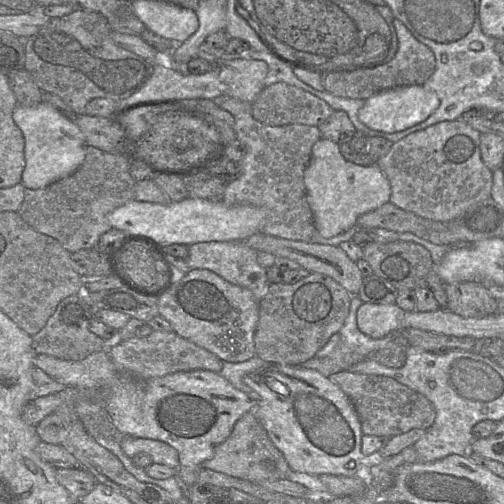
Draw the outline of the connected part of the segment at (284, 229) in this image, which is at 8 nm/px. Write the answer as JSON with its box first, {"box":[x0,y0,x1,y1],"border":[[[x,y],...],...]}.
{"box":[213,95,322,242],"border":[[[220,95],[213,99],[215,104],[230,112],[234,117],[236,137],[246,146],[246,154],[241,161],[241,176],[228,183],[222,201],[229,206],[252,205],[266,211],[262,233],[278,238],[310,242],[316,232],[314,217],[307,201],[304,172],[307,168],[313,145],[322,138],[318,126],[289,124],[270,126],[256,120],[252,115],[252,103]]]}

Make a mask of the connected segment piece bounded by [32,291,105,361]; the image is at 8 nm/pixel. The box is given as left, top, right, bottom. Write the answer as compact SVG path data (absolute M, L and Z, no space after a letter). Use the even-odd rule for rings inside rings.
M83 291L63 299L46 325L32 336L35 353L62 360L79 361L95 352L102 351L105 341L89 329L93 315L93 308L83 299Z

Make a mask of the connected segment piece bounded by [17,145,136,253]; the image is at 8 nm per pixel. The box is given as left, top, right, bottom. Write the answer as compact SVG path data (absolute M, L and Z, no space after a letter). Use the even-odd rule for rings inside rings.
M87 145L85 159L74 173L42 189L25 188L24 200L17 213L30 227L54 238L70 253L96 249L100 237L111 229L109 214L134 199L135 184L130 174L130 163L121 152L109 153Z

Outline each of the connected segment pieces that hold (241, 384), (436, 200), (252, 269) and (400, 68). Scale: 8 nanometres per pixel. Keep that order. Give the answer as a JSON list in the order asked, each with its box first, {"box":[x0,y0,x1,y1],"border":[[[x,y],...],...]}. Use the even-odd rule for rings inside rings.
[{"box":[219,355,278,403],"border":[[[255,355],[244,362],[224,362],[219,374],[227,379],[235,388],[246,393],[257,403],[258,394],[254,389],[259,389],[261,382],[259,380],[259,374],[253,372],[262,372],[271,364],[278,363],[267,363],[259,356]],[[252,379],[254,379],[256,383],[254,383]]]},{"box":[376,119,493,222],"border":[[[457,119],[434,124],[393,143],[389,152],[376,160],[390,182],[390,202],[423,218],[448,222],[462,215],[471,205],[491,197],[493,171],[481,158],[480,136],[479,131]]]},{"box":[186,242,270,301],"border":[[[200,242],[189,246],[186,259],[190,270],[206,269],[217,274],[227,282],[246,288],[260,301],[267,294],[270,282],[267,279],[266,269],[259,265],[258,251],[246,246],[243,242]]]},{"box":[322,18,436,100],"border":[[[394,18],[393,25],[398,38],[398,50],[390,61],[373,67],[327,72],[322,75],[325,91],[343,98],[367,100],[381,91],[395,87],[422,86],[436,69],[435,55],[428,46],[418,41],[399,19]]]}]

